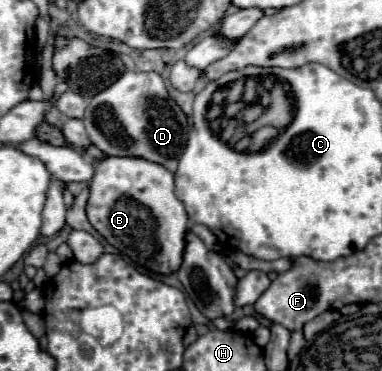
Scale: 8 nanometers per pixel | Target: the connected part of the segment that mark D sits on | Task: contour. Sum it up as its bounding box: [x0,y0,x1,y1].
[83,72,189,172]

